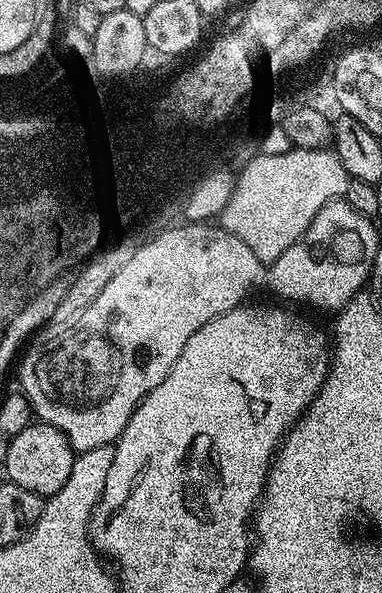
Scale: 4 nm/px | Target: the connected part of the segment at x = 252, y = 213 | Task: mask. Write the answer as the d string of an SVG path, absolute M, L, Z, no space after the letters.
M293 148L290 152L282 152L278 160L256 157L235 175L232 196L218 222L254 252L256 261L267 264L282 256L290 244L304 235L323 206L347 195L349 181L342 160L338 160L332 148Z

